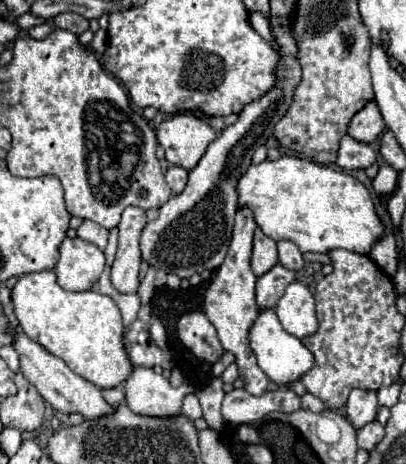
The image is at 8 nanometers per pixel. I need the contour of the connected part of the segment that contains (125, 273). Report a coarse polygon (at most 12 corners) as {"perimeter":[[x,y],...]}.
{"perimeter":[[125,208],[111,284],[137,292],[145,210]]}

